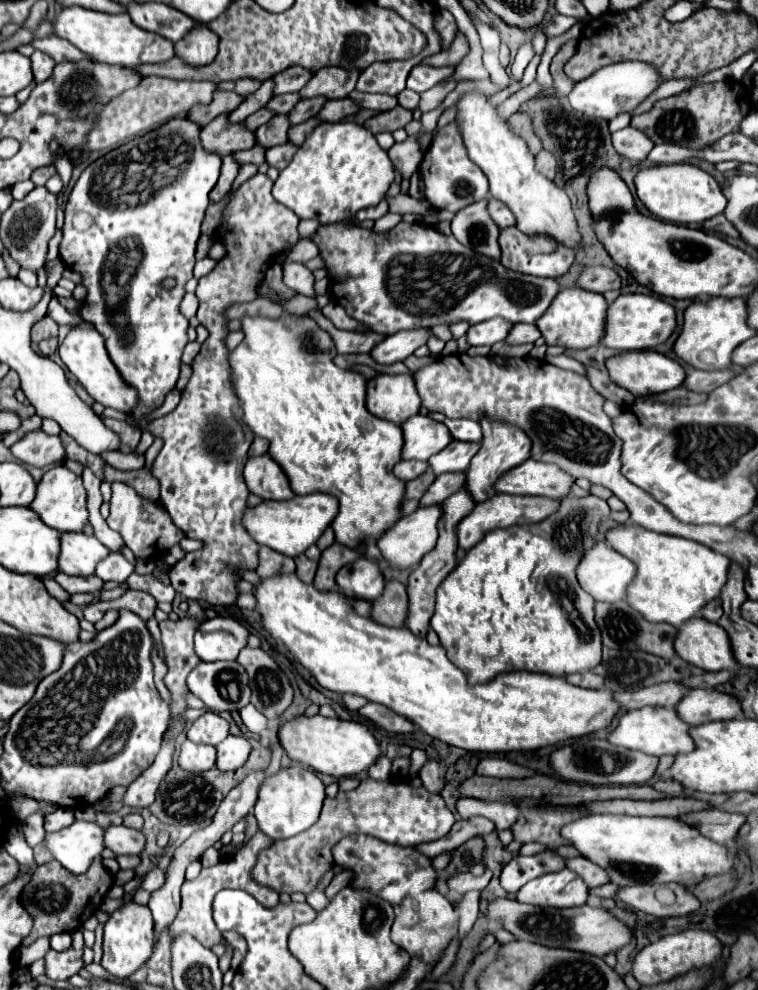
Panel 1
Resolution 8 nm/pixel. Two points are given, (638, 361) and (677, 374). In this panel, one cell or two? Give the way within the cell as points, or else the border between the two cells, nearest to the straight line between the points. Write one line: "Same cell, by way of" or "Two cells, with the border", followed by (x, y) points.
Same cell, by way of (648, 377), (666, 382)

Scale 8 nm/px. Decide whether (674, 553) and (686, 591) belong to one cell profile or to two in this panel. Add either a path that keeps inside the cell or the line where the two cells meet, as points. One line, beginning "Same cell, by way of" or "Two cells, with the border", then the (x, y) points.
Same cell, by way of (679, 572)

